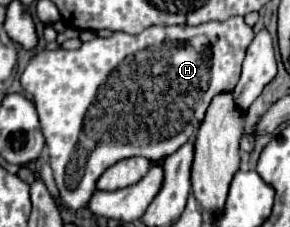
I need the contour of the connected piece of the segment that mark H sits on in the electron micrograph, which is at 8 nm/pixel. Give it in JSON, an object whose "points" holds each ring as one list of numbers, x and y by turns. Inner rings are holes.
{"points":[[231,17,231,21,207,21,195,27,155,25,139,35,113,33,109,39,95,37,75,51,37,53,21,75,21,85,37,107,59,199,71,211,79,211,91,201,97,179,117,161,141,155,159,163,185,145,203,121,209,101,223,89,233,89,239,81,241,63,253,35,243,17]]}

